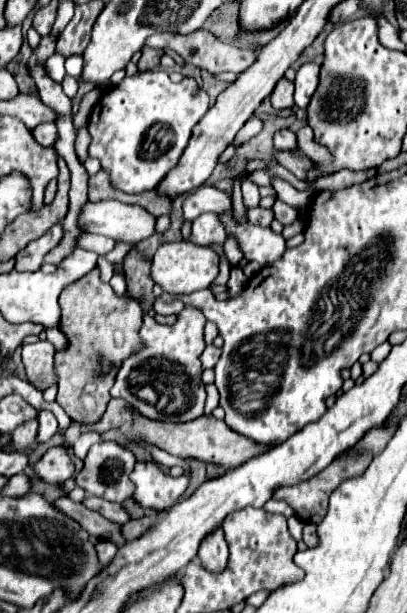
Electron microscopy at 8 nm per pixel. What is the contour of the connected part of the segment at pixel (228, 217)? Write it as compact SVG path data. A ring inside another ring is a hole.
M224 212L220 214L220 218L224 220L226 232L240 242L240 248L244 250L244 258L254 260L260 266L274 264L288 250L284 236L274 234L270 228L252 226L252 224L242 226L232 218L232 212Z

